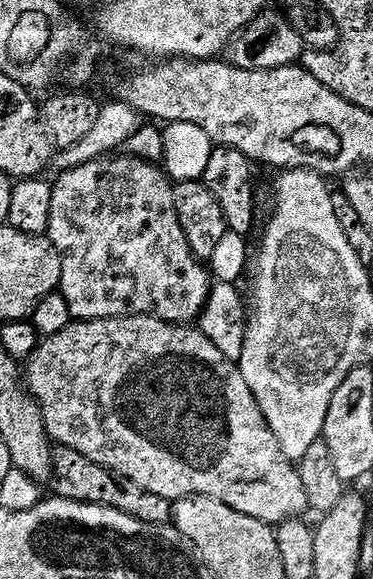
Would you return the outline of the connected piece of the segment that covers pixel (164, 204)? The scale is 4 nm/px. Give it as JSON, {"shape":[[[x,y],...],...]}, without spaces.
{"shape":[[[107,157],[104,159],[97,159],[91,163],[85,163],[80,165],[76,169],[71,171],[63,172],[57,177],[58,180],[53,180],[52,186],[54,189],[54,204],[52,205],[52,213],[50,214],[50,230],[48,232],[48,238],[50,244],[58,250],[58,256],[62,259],[62,282],[60,284],[60,294],[66,298],[68,303],[68,309],[70,310],[71,316],[78,321],[89,321],[92,319],[120,319],[123,317],[129,317],[132,315],[148,315],[156,319],[165,319],[167,321],[181,321],[183,324],[190,325],[195,322],[202,314],[206,302],[209,299],[209,293],[212,284],[211,272],[207,270],[205,266],[199,261],[199,259],[190,251],[188,241],[184,237],[184,229],[180,225],[180,217],[176,213],[176,201],[174,200],[174,187],[172,186],[172,180],[169,175],[166,174],[165,170],[161,166],[155,165],[153,162],[145,159],[136,159],[133,157],[125,157],[126,159],[118,159],[119,157]]]}

